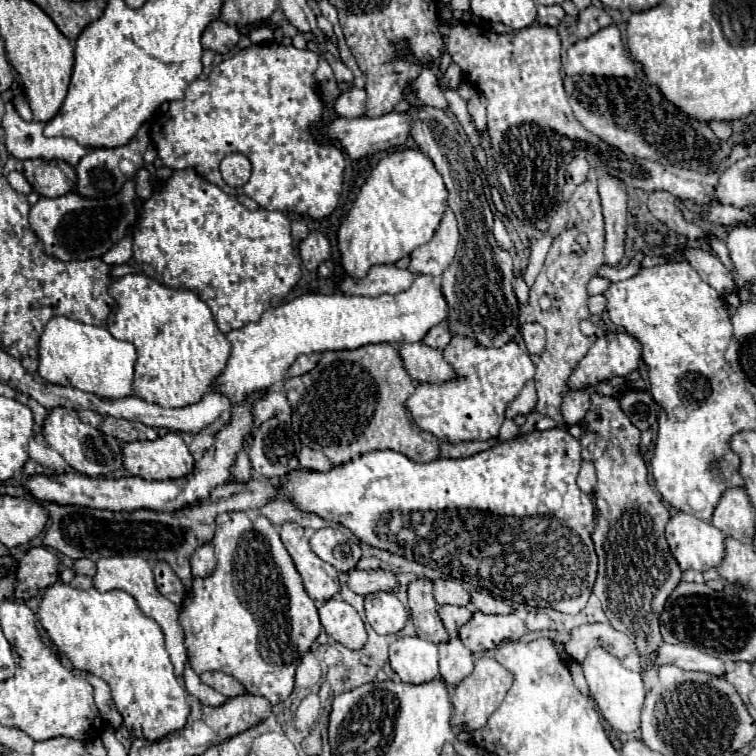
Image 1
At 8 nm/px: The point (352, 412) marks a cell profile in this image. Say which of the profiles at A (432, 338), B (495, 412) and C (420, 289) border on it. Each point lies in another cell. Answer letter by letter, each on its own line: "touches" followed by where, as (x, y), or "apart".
A: apart
B: touches (415, 421)
C: touches (360, 346)

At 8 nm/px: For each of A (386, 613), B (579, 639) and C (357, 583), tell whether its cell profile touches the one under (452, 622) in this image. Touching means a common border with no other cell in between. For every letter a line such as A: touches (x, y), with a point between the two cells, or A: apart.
A: apart
B: apart
C: apart

